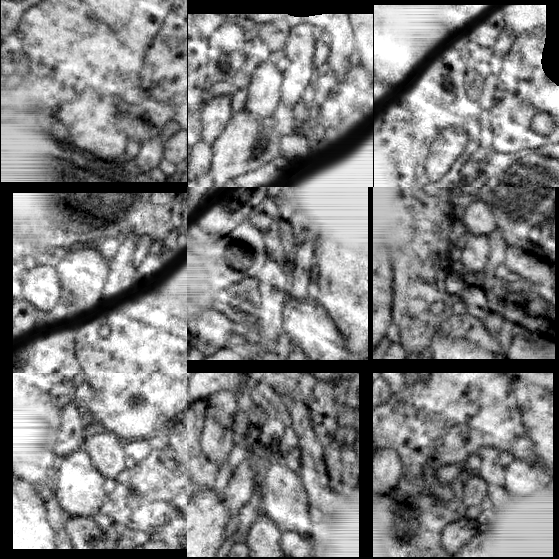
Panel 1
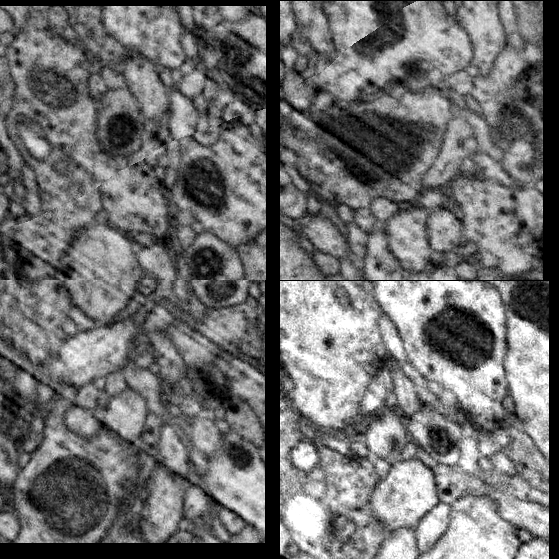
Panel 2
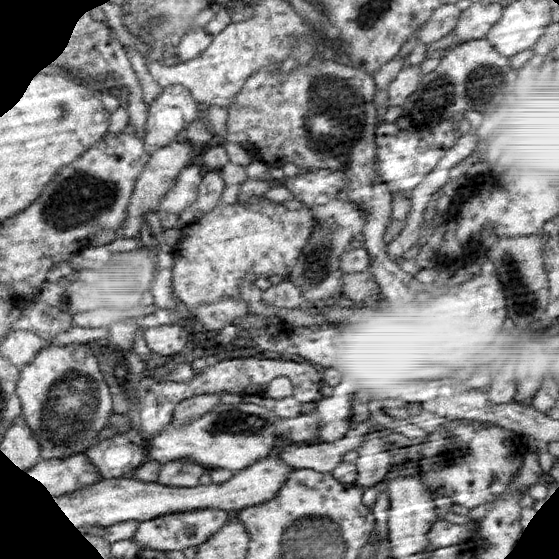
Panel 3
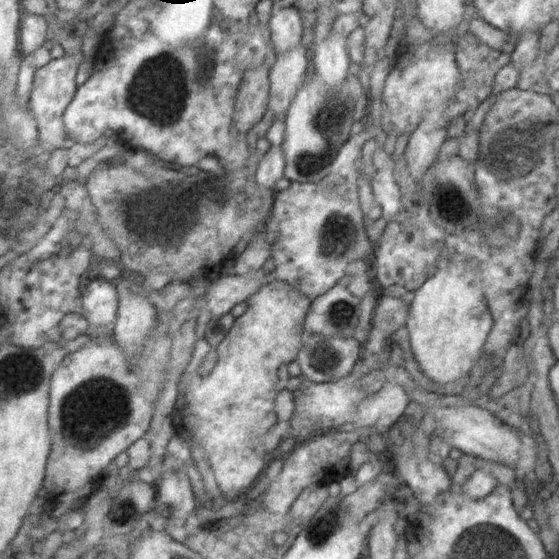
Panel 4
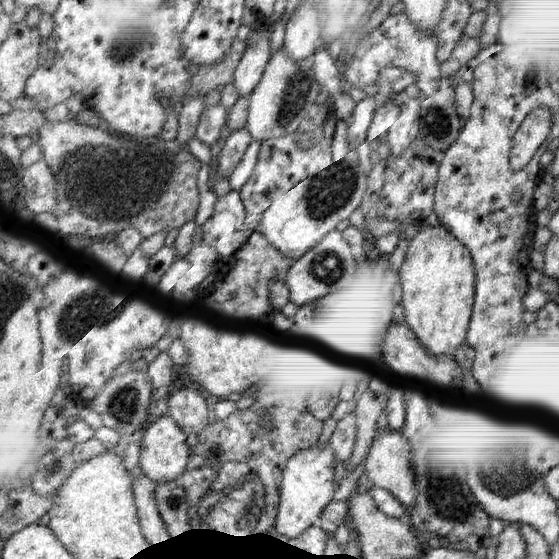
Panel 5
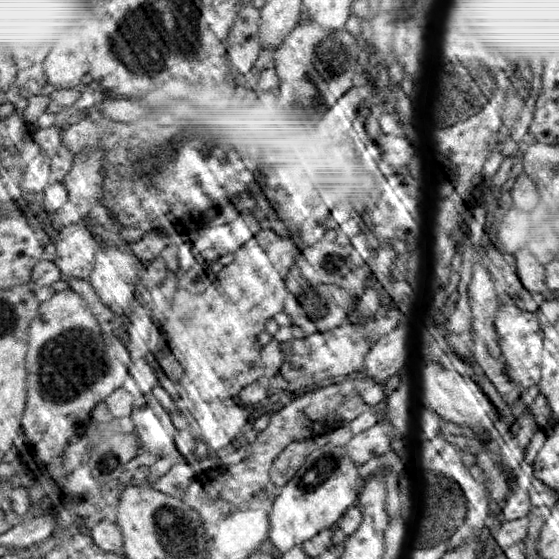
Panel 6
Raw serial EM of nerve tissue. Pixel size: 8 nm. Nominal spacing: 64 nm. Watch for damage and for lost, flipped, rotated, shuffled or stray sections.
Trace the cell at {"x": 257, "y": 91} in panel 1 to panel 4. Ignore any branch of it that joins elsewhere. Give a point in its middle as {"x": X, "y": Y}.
{"x": 332, "y": 62}

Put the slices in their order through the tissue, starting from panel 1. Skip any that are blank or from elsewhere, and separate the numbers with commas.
1, 5, 2, 4, 6, 3

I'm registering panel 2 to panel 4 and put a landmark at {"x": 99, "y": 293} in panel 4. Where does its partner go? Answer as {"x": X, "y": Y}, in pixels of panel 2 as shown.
{"x": 444, "y": 222}

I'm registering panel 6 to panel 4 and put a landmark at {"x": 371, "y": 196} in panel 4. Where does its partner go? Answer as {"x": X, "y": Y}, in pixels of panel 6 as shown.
{"x": 369, "y": 148}

